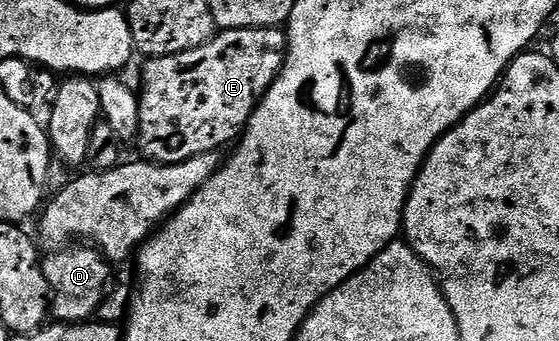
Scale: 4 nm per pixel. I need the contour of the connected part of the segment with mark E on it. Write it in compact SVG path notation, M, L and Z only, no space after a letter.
M281 27L228 28L204 46L147 59L138 96L136 147L147 161L179 164L205 152L218 152L225 144L233 145L284 61L286 33Z

